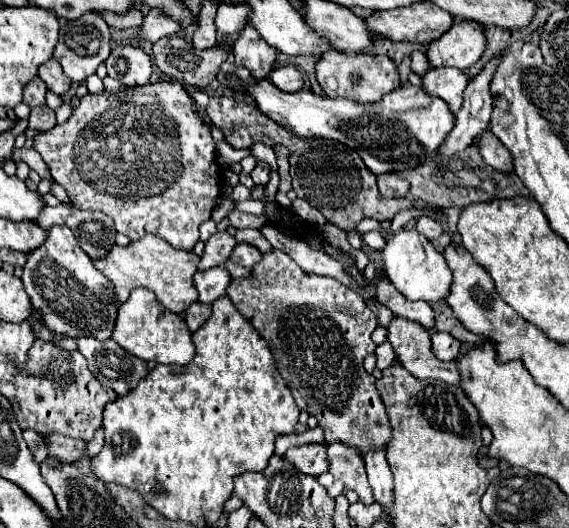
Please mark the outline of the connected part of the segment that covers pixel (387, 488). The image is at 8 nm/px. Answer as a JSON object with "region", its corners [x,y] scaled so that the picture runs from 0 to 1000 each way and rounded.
{"region":[[[656,850],[641,866],[649,915],[656,922],[656,938],[670,956],[684,956],[691,949],[691,900],[677,869],[673,850]]]}

